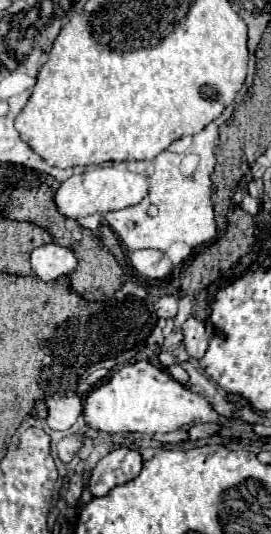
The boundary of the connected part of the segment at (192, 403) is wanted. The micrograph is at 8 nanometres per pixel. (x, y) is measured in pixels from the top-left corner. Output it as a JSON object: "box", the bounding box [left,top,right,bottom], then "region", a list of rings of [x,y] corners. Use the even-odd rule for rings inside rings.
{"box":[83,360,219,432],"region":[[[141,360],[129,364],[113,374],[113,378],[95,388],[87,400],[83,410],[85,422],[93,430],[101,432],[173,432],[177,428],[189,428],[201,422],[219,422],[219,414],[205,400],[205,396],[191,392],[187,386],[171,378],[163,368],[151,364],[149,360]]]}

